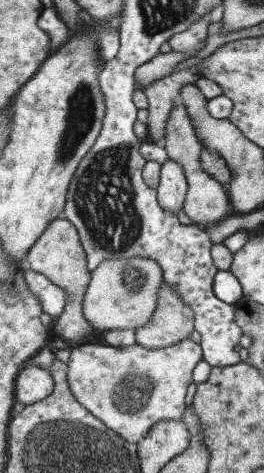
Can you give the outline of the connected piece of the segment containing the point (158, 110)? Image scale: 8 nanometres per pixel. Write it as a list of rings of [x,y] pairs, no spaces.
[[[200,61],[198,64],[173,72],[154,82],[153,85],[143,89],[142,93],[148,101],[145,140],[155,145],[160,145],[162,141],[167,116],[174,101],[179,100],[179,91],[183,85],[194,84],[206,100],[222,94],[221,88],[216,83],[200,75]]]

